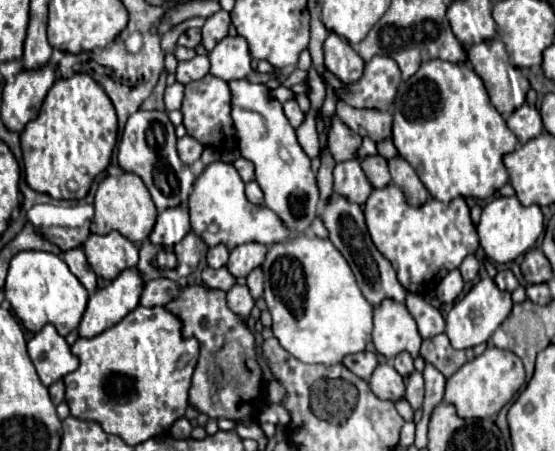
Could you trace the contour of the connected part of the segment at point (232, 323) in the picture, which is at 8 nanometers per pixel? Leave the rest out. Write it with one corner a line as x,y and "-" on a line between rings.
186,286
178,300
170,302
170,308
184,320
184,336
196,336
200,340
200,360
194,370
190,402
200,412
214,418
230,418
242,422
264,404
262,402
262,370
256,362
254,336
246,328
244,320
226,306
226,294
222,290
208,290
204,286

